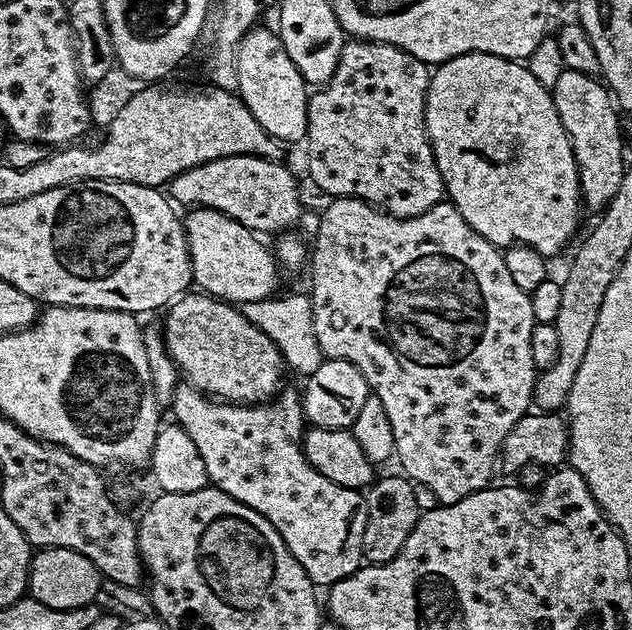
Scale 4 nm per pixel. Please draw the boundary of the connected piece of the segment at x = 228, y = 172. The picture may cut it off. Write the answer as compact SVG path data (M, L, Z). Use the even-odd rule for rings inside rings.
M256 154L225 156L181 172L169 184L169 194L180 207L220 210L242 226L264 235L274 230L287 232L302 216L303 202L290 168L281 163L274 158L258 158Z

